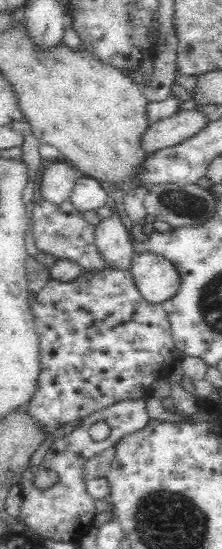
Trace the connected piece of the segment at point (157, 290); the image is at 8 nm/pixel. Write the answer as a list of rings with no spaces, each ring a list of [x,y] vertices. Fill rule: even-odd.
[[[152,251],[138,254],[130,267],[140,294],[149,303],[162,304],[173,299],[182,286],[176,265]]]

